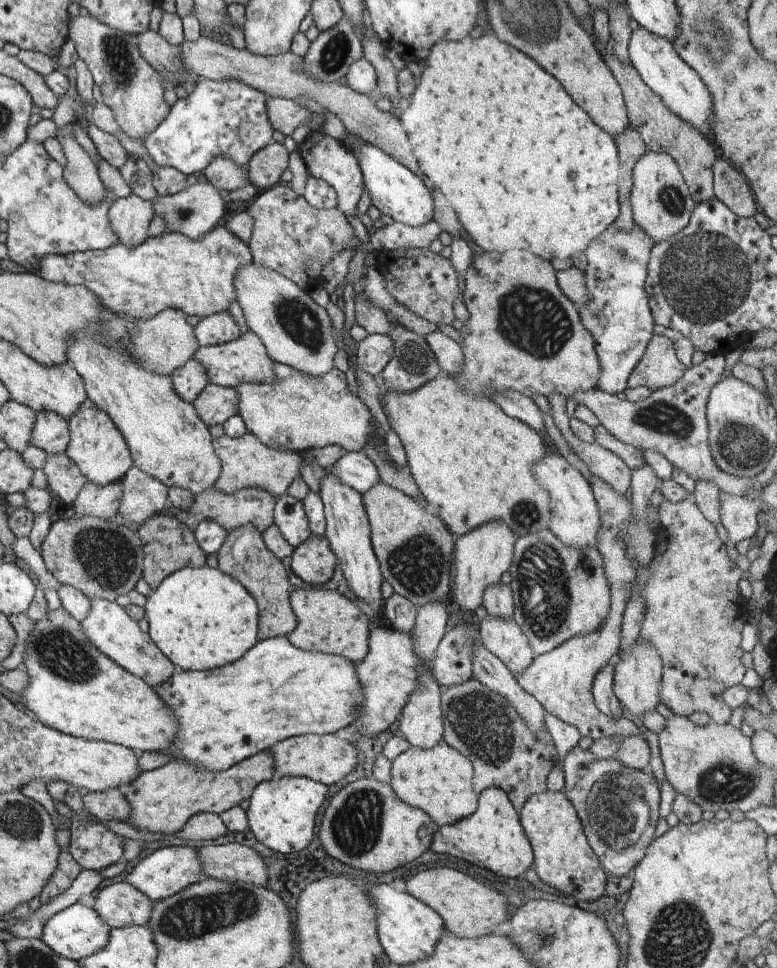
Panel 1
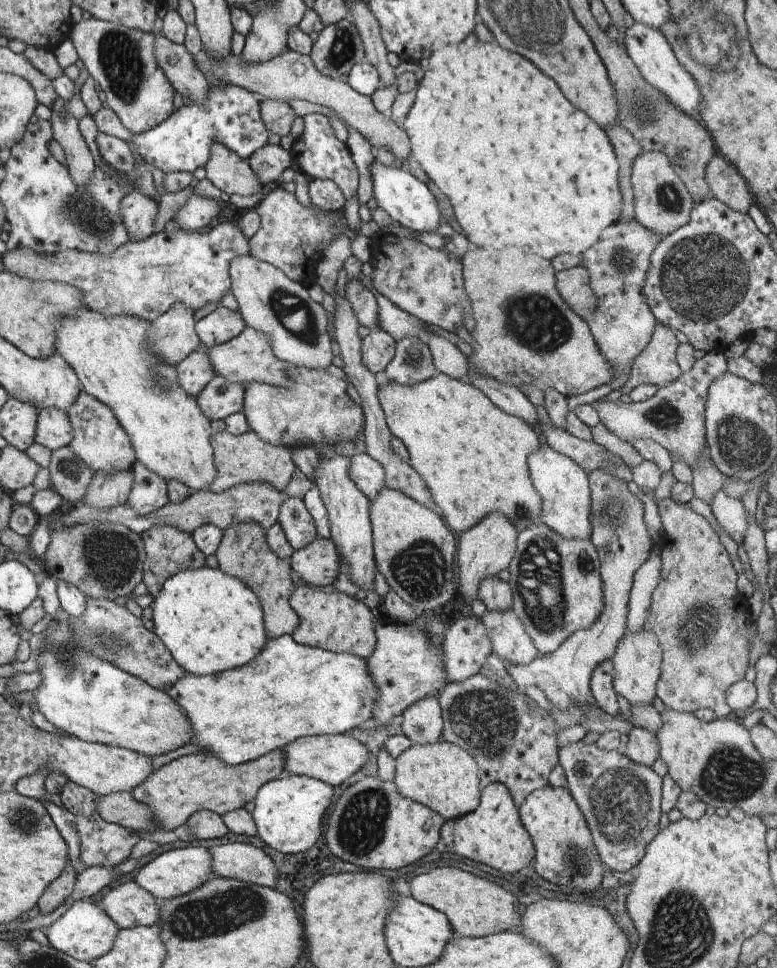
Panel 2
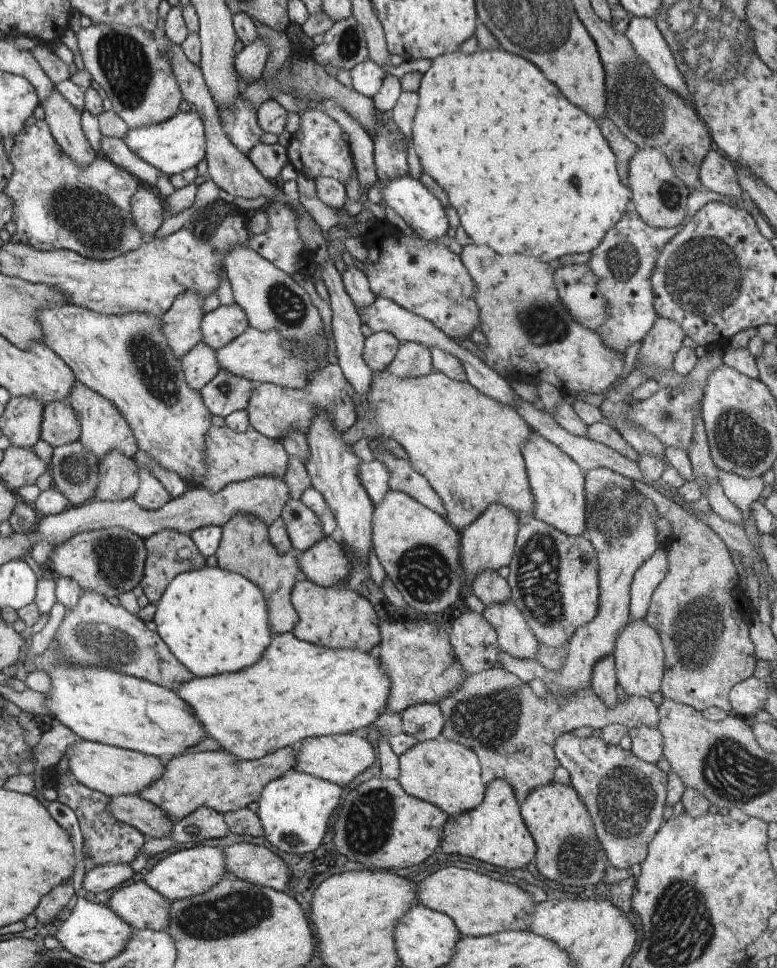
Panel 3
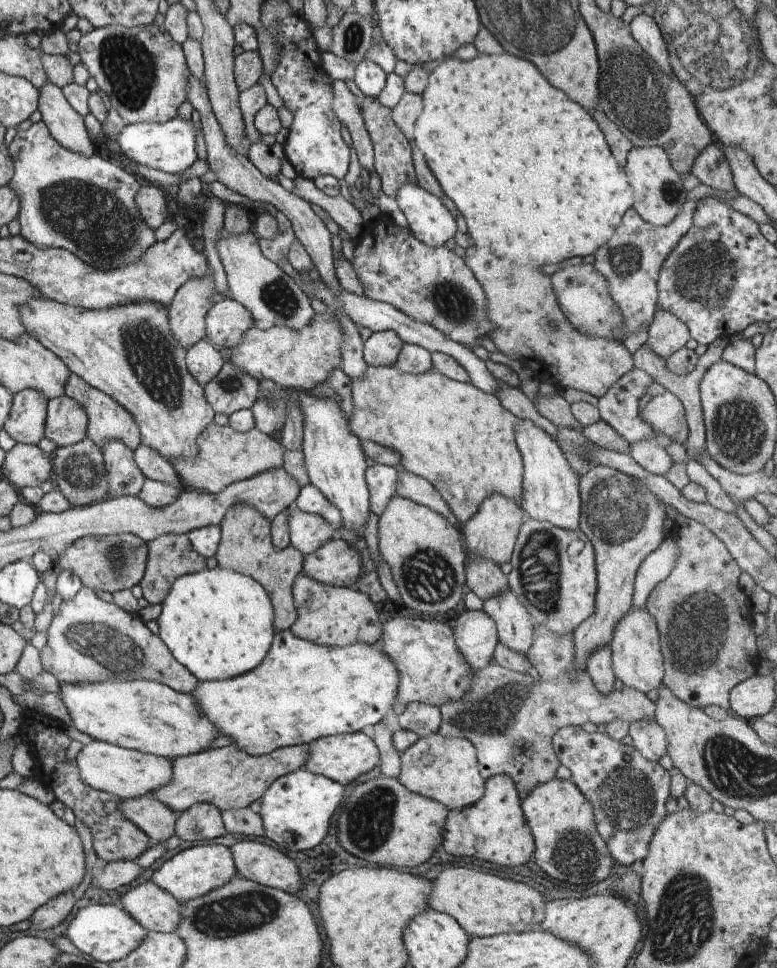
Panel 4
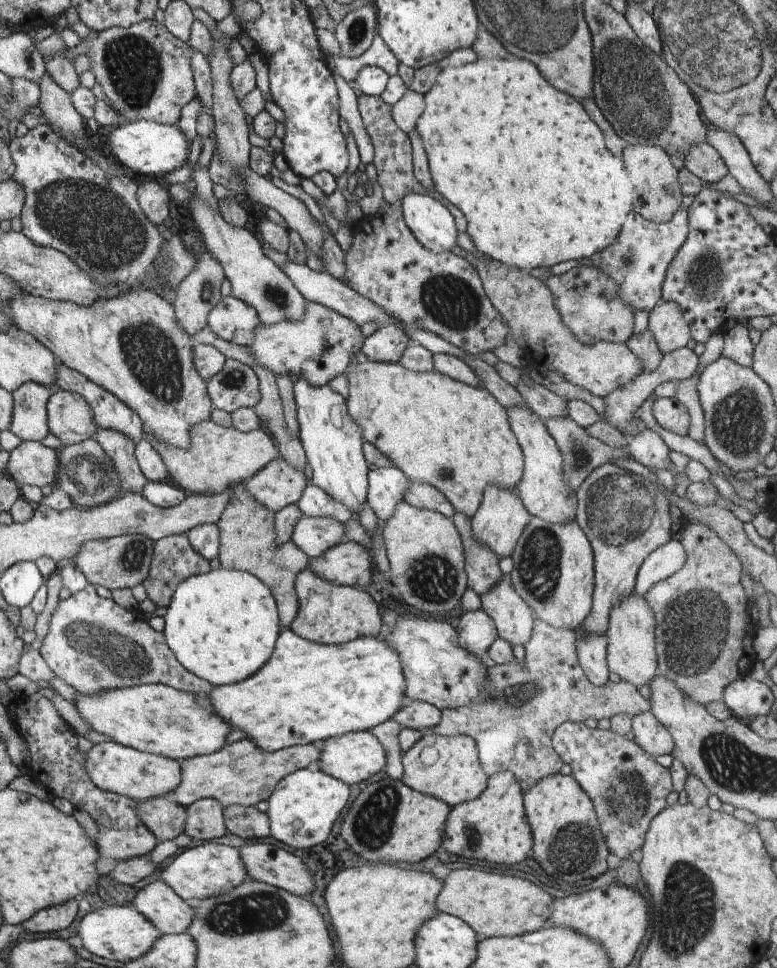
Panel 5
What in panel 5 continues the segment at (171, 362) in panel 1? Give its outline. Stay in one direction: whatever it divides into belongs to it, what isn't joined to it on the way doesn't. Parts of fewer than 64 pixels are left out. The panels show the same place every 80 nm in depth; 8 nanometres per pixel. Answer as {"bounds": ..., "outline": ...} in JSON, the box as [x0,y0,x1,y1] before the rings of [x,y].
{"bounds":[172,253,226,336],"outline":[[[204,253],[199,260],[196,261],[196,266],[191,270],[187,277],[179,282],[177,288],[177,297],[172,303],[175,306],[175,313],[179,320],[180,326],[191,336],[198,333],[208,326],[208,317],[211,310],[223,300],[222,296],[222,282],[226,278],[223,269],[223,263],[219,261],[211,253]]]}

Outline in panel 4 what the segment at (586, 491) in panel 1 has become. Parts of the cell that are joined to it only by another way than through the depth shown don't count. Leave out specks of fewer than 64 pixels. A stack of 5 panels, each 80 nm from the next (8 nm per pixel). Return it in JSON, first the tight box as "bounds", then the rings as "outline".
{"bounds":[515,419,581,529],"outline":[[[518,419],[515,430],[518,450],[521,452],[523,458],[524,469],[521,486],[523,490],[521,507],[528,512],[528,516],[531,516],[532,519],[536,519],[537,521],[546,521],[563,529],[578,529],[581,517],[579,476],[572,470],[560,445],[545,430],[536,426],[536,423],[530,419]]]}

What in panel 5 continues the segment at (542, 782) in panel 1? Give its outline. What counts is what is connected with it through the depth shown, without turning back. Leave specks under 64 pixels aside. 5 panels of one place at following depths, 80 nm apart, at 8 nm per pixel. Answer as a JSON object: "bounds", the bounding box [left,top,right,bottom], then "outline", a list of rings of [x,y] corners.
{"bounds":[420,618,652,794],"outline":[[[536,618],[530,640],[523,644],[525,656],[523,663],[514,659],[506,664],[496,664],[488,667],[489,679],[493,687],[490,696],[481,703],[470,703],[455,709],[442,709],[441,719],[430,729],[420,730],[423,736],[432,732],[437,735],[468,735],[475,740],[479,750],[479,763],[488,775],[509,771],[520,781],[523,794],[532,788],[539,780],[558,774],[565,762],[554,750],[551,743],[552,735],[557,726],[566,721],[585,721],[587,718],[612,718],[614,715],[634,715],[651,710],[652,702],[644,699],[638,688],[631,682],[608,681],[603,687],[593,685],[579,665],[576,648],[576,632],[573,629],[556,628]]]}

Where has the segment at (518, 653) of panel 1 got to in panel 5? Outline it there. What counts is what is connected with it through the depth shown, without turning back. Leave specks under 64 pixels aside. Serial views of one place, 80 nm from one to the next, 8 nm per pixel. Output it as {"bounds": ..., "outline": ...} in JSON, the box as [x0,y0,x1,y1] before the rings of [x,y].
{"bounds":[480,574,535,646],"outline":[[[504,574],[487,593],[480,595],[481,608],[495,622],[499,637],[512,646],[530,640],[535,616],[516,592],[509,574]]]}

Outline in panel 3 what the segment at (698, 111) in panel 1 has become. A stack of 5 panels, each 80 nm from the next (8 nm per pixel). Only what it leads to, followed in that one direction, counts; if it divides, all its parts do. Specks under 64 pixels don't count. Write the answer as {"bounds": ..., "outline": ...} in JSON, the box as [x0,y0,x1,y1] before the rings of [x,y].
{"bounds":[625,17,692,103],"outline":[[[632,17],[625,32],[634,50],[642,61],[653,70],[654,77],[665,87],[679,94],[686,102],[692,103],[688,85],[676,66],[673,52],[660,34],[654,19]]]}

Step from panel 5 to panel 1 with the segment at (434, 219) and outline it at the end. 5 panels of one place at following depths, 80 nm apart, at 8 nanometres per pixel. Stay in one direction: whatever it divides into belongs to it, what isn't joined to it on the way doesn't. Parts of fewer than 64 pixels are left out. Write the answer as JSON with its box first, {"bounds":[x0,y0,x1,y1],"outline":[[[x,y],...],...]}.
{"bounds":[344,134,434,227],"outline":[[[348,134],[344,144],[354,152],[363,174],[365,189],[371,196],[371,204],[376,206],[380,212],[388,214],[396,222],[411,227],[419,227],[434,220],[433,194],[428,190],[422,178],[383,150],[362,141],[355,135]]]}

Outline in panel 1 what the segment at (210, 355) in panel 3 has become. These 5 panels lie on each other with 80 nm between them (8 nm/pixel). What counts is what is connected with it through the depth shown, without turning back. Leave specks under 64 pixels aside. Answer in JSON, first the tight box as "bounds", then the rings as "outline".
{"bounds":[171,357,209,403],"outline":[[[192,357],[180,366],[179,369],[176,369],[171,374],[171,377],[174,379],[175,391],[185,401],[191,403],[209,383],[207,370],[195,357]]]}

